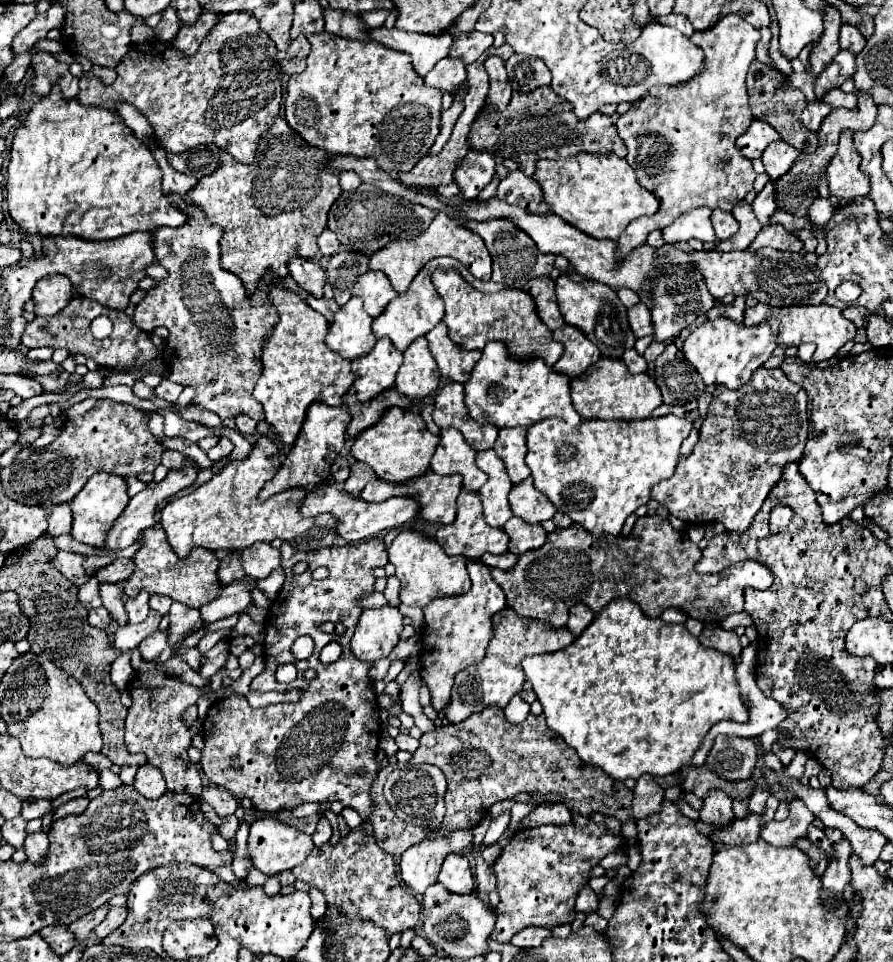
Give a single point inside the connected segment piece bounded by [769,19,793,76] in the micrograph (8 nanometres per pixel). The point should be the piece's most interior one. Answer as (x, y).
(780, 61)

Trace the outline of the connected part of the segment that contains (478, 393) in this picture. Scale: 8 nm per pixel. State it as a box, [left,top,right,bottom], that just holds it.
[465,342,581,428]

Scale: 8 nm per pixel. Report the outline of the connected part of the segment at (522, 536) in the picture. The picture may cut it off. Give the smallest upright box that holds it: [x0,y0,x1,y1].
[503,516,547,554]

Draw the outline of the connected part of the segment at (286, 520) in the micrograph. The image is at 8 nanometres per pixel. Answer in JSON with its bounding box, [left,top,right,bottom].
[161,444,337,558]

